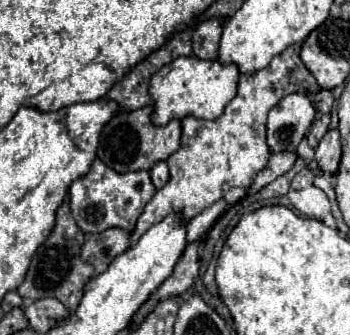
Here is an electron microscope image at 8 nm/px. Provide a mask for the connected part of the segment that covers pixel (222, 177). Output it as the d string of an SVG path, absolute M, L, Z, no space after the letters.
M293 44L279 56L275 56L267 68L253 74L241 74L237 96L227 104L225 112L219 118L201 120L195 116L187 116L181 120L181 146L167 158L171 178L161 190L155 192L151 202L145 206L131 234L131 244L135 244L145 230L161 222L161 218L165 218L173 210L181 210L185 220L189 220L203 208L223 198L225 192L233 186L251 186L257 172L267 166L267 160L271 156L265 142L265 122L269 110L291 92L315 96L321 90L313 74L309 74L305 64L299 60L299 52L301 44Z

